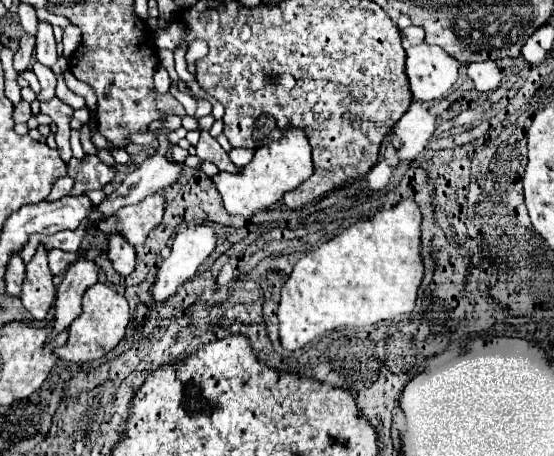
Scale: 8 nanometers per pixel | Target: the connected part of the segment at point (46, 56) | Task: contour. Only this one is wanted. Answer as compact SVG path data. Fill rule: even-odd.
M38 22L36 60L48 68L56 62L56 40L52 34L52 26L48 22Z

